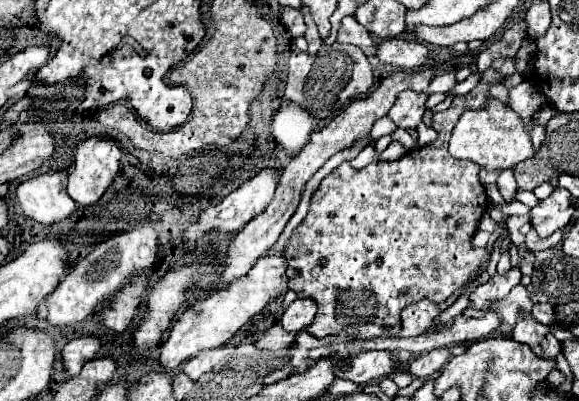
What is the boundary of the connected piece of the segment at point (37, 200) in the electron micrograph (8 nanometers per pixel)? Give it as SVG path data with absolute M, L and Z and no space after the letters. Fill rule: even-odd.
M67 170L41 174L19 184L17 200L23 208L23 214L49 226L63 222L77 210L77 204L65 192L65 186Z

